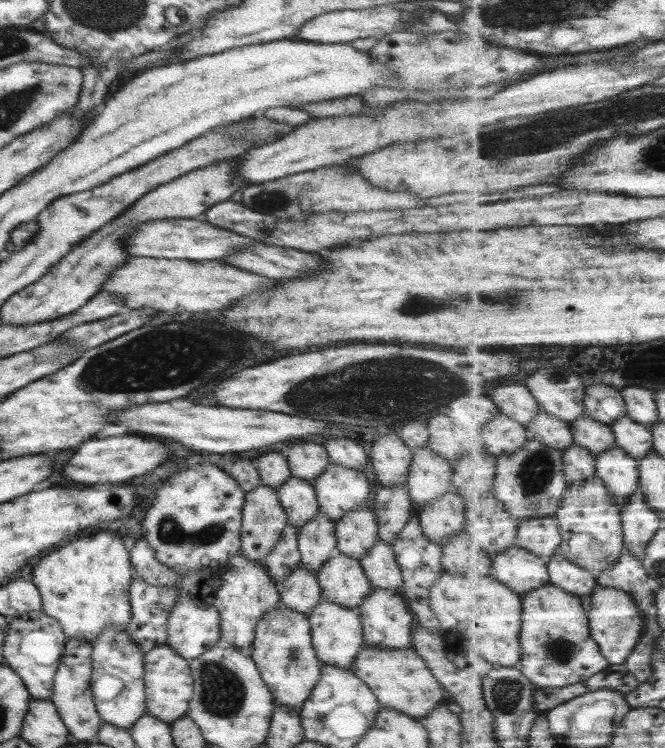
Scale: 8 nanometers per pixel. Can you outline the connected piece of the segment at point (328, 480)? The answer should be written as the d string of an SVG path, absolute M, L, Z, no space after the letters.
M331 462L312 482L319 512L335 523L347 512L362 508L372 499L373 481L364 472L342 468Z

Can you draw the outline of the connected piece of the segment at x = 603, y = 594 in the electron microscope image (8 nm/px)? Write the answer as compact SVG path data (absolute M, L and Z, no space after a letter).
M602 587L587 599L591 618L591 631L596 642L600 643L604 656L611 664L624 664L639 645L645 631L646 617L633 596L621 588Z

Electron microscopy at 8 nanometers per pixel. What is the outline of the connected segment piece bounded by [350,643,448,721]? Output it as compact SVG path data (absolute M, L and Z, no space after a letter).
M364 643L361 648L350 670L369 686L380 706L399 710L410 718L422 721L437 704L448 701L441 684L413 647L400 651L398 648L377 648Z

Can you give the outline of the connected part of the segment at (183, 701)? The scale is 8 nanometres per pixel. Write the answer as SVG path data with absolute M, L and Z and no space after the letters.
M172 652L164 660L143 660L143 663L147 714L171 724L185 715L193 695L193 678L189 661Z

